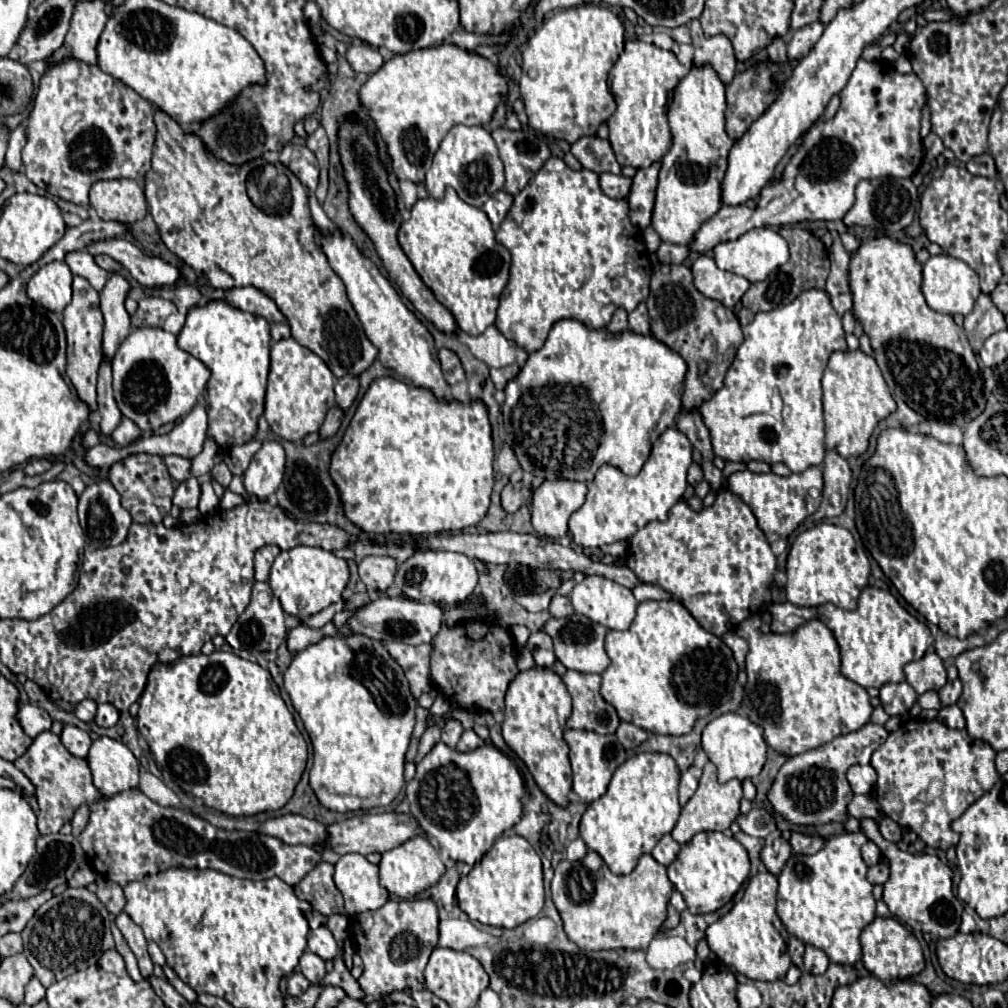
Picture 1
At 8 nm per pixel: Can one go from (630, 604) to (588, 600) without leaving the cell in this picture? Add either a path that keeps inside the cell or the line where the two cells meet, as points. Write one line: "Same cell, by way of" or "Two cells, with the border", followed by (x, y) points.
Same cell, by way of (606, 605)

